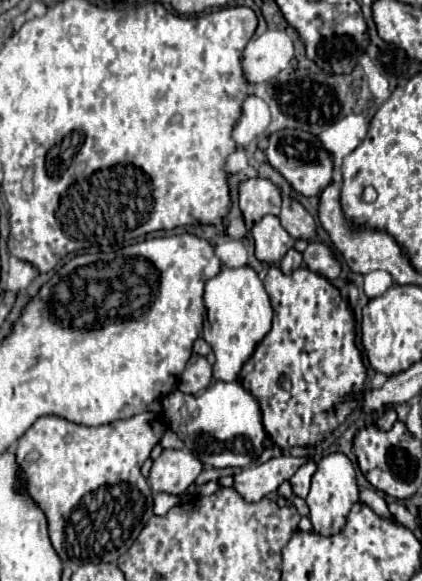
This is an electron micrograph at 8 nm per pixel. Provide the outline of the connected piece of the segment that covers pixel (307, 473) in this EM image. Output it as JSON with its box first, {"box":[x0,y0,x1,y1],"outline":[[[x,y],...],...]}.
{"box":[289,461,315,497],"outline":[[[309,461],[307,465],[303,465],[291,479],[289,479],[289,483],[291,483],[291,489],[293,489],[293,495],[297,495],[297,497],[307,497],[307,493],[309,493],[309,483],[311,483],[311,475],[315,473],[315,463],[313,461]]]}

